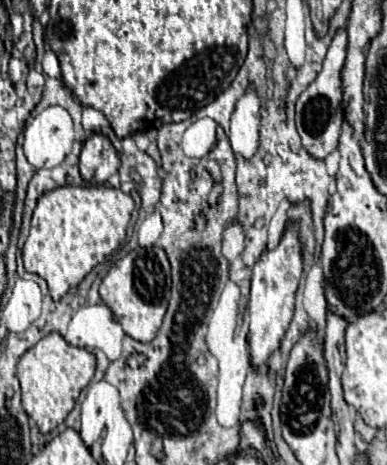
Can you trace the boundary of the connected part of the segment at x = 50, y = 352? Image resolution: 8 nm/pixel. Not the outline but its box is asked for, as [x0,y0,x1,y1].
[16,333,96,435]

